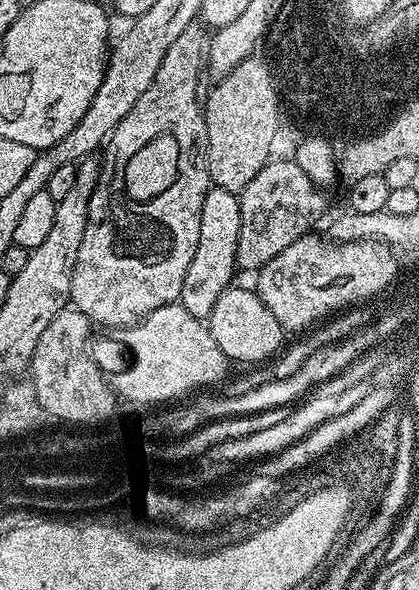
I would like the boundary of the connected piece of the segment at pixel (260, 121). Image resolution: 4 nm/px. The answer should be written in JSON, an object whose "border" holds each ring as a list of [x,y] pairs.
{"border":[[[260,55],[248,56],[231,74],[220,77],[210,87],[210,96],[203,105],[205,121],[207,122],[207,166],[209,179],[214,185],[228,192],[240,193],[255,174],[265,165],[265,156],[269,152],[270,143],[274,141],[275,128],[280,124],[283,113],[281,96],[277,93],[277,80],[269,69],[265,60],[260,60]]]}

